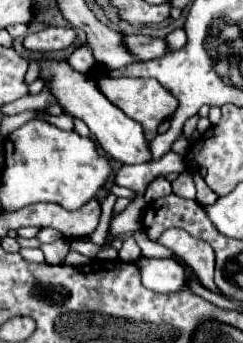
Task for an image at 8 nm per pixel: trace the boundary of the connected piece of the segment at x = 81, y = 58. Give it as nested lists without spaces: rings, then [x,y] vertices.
[[[79,44],[79,46],[73,50],[73,54],[71,54],[69,60],[71,60],[73,68],[79,70],[79,72],[89,72],[91,66],[93,66],[93,62],[95,62],[93,52],[89,50],[87,44]]]

